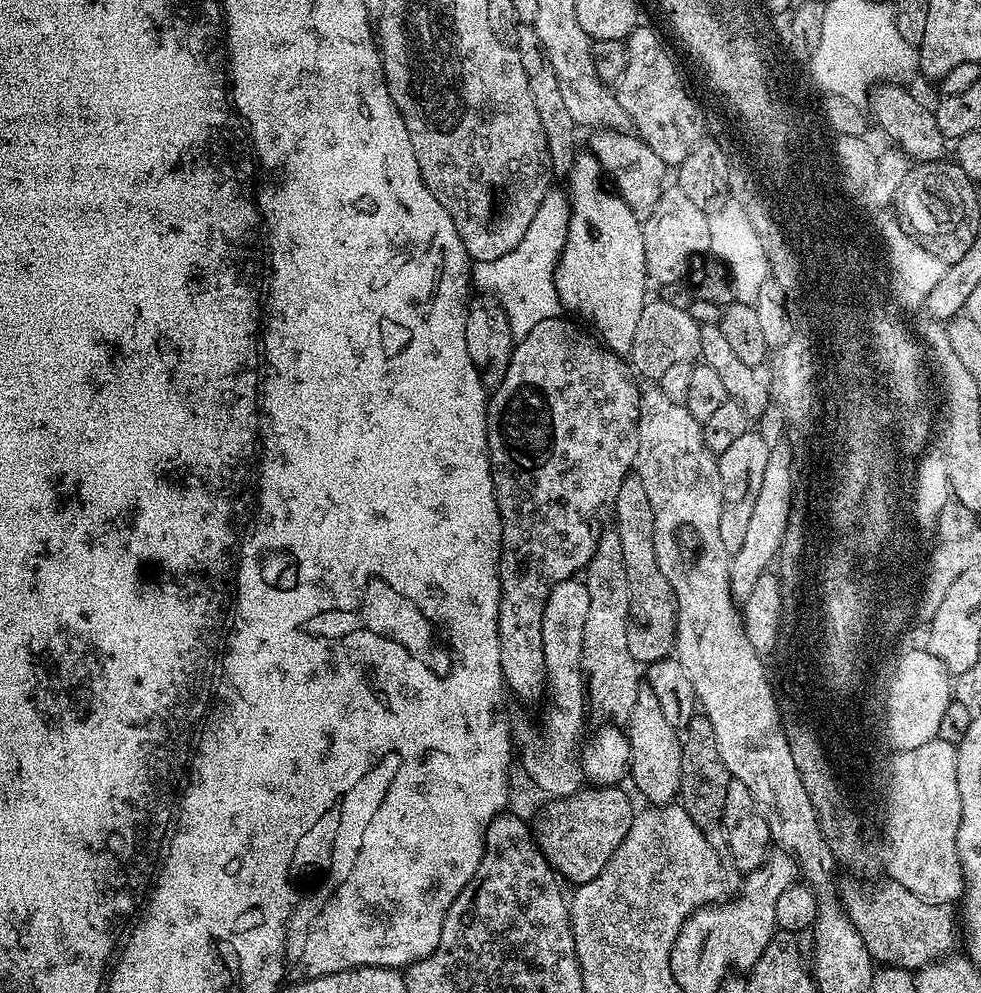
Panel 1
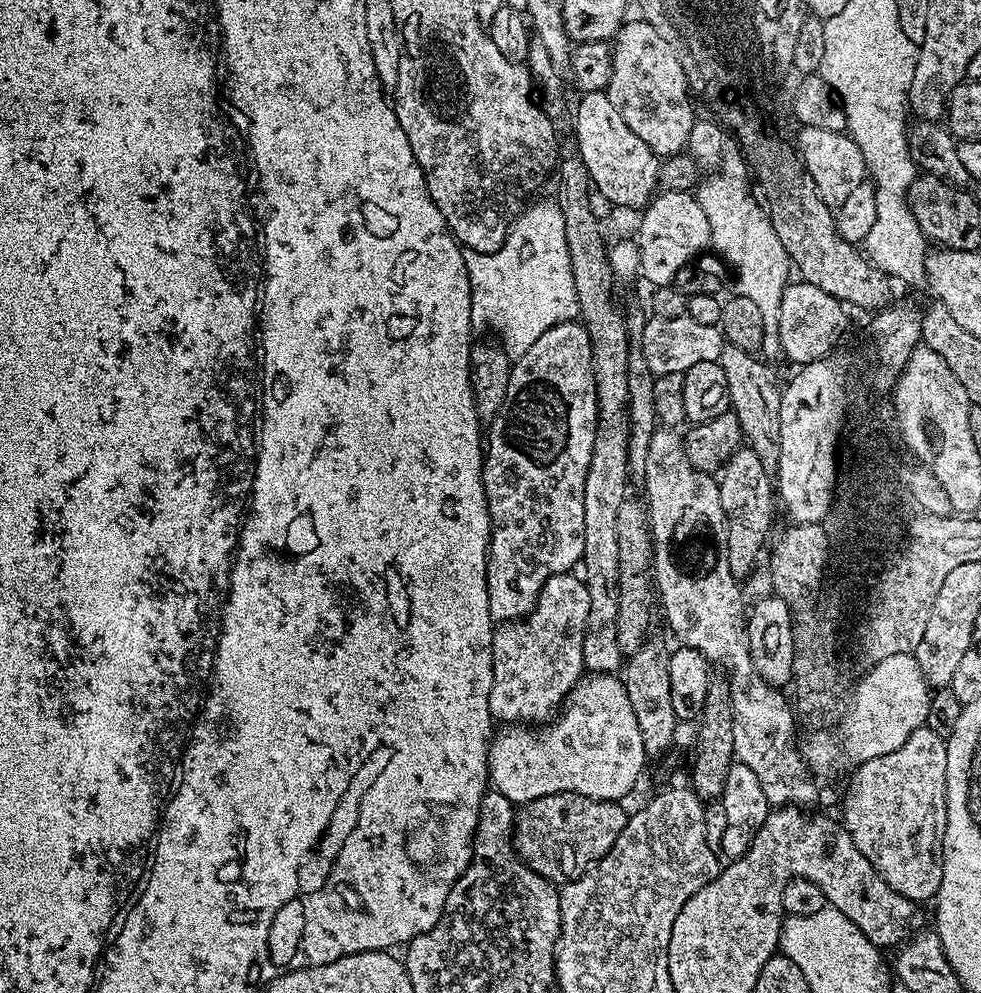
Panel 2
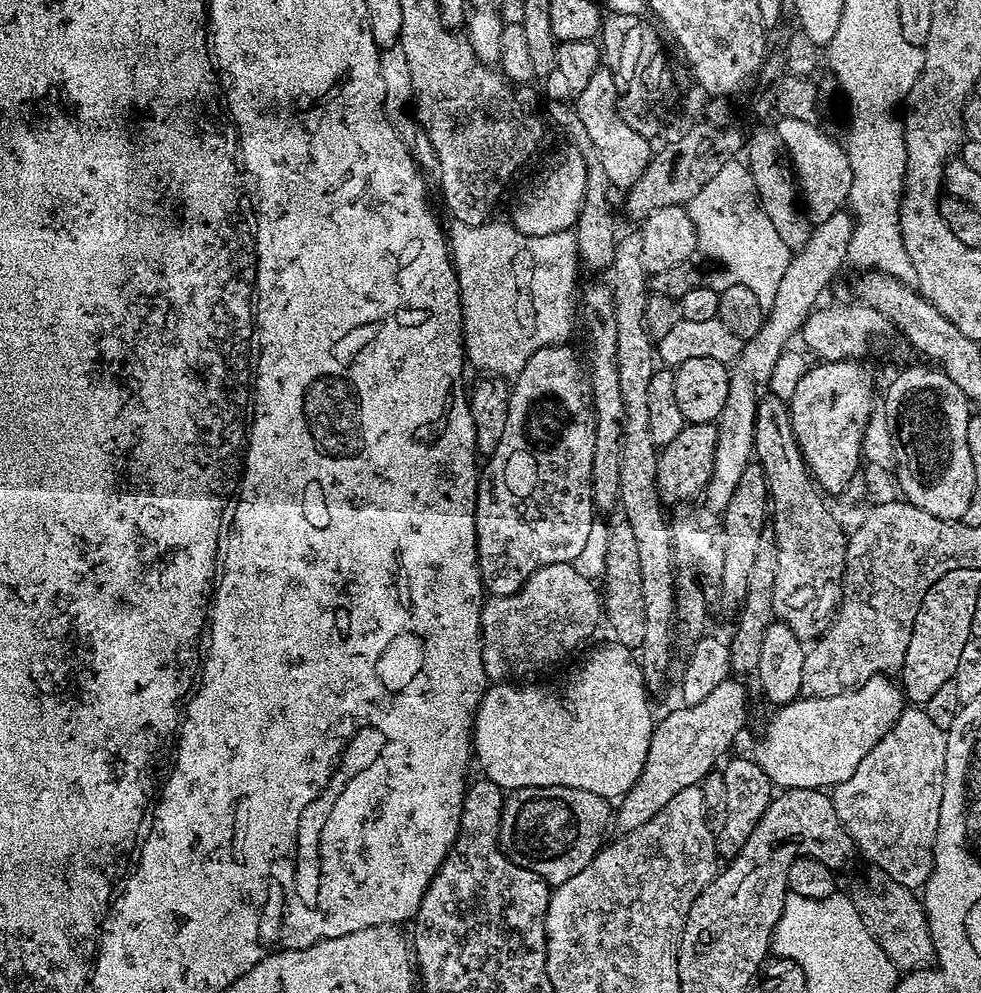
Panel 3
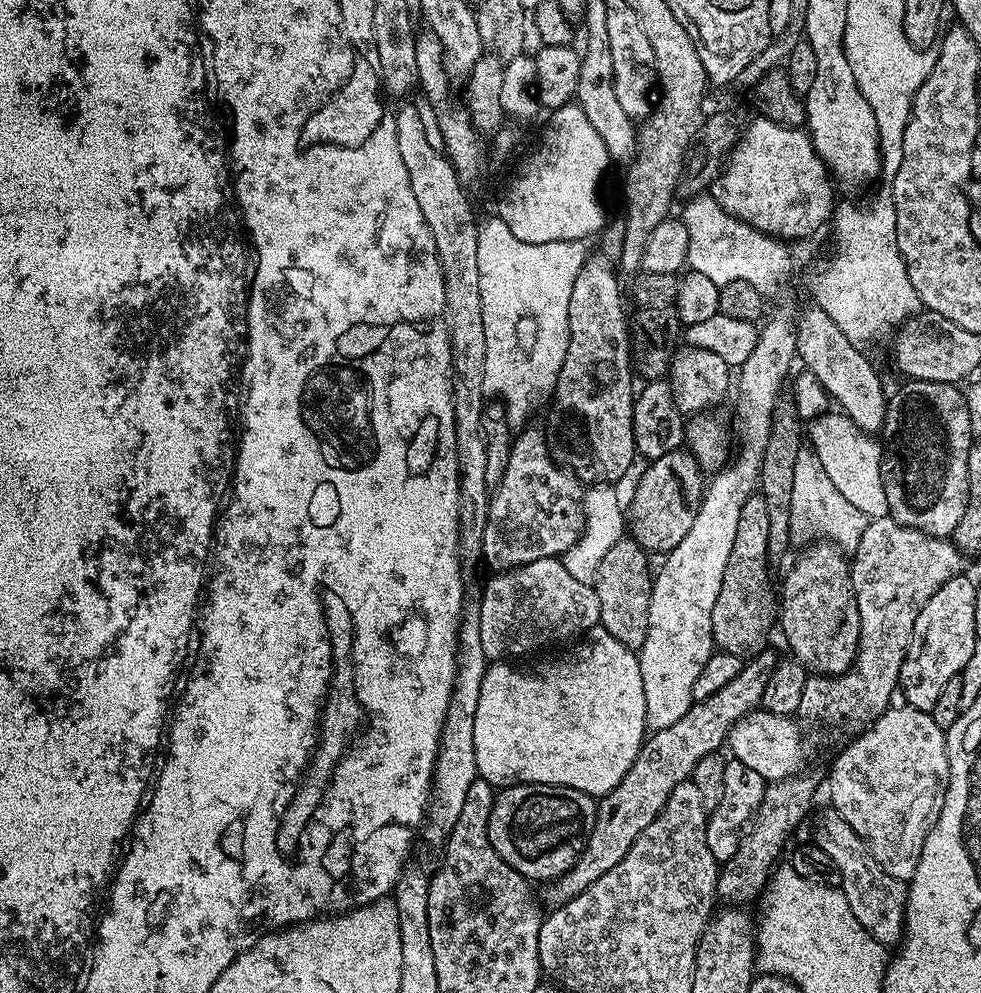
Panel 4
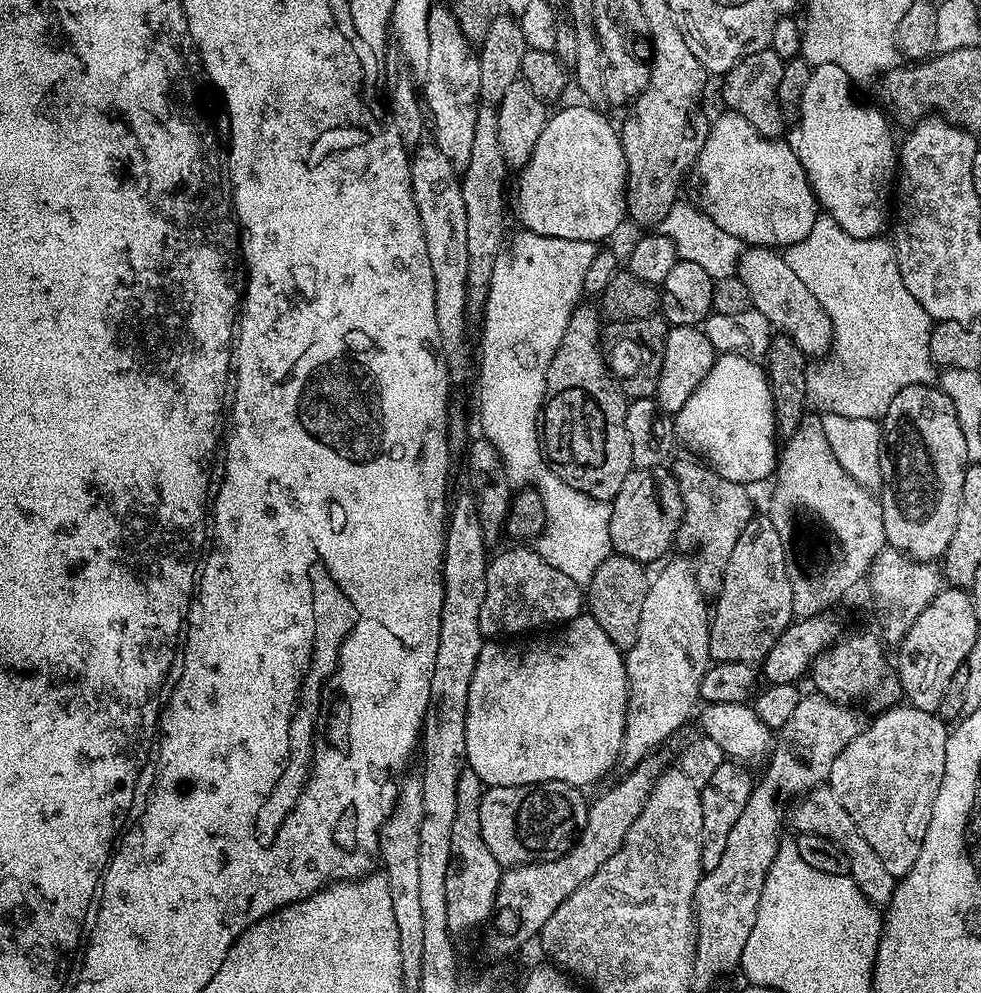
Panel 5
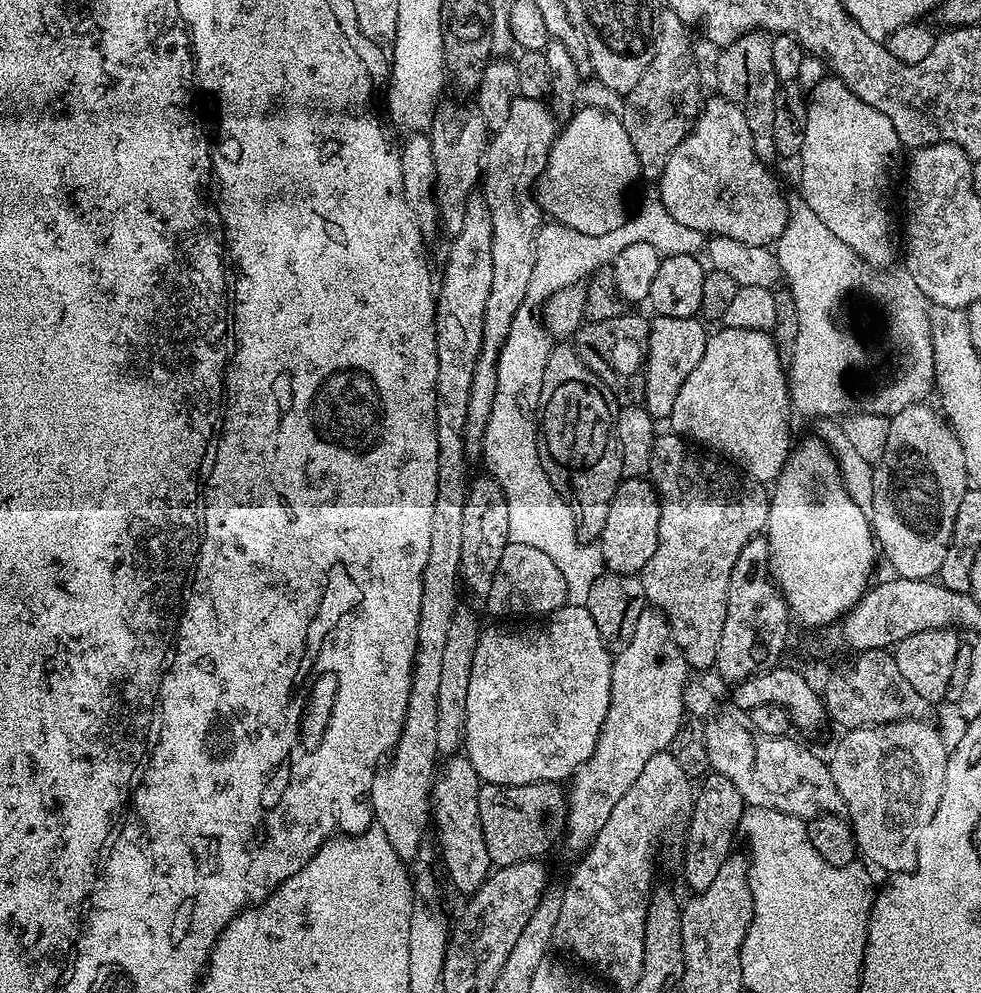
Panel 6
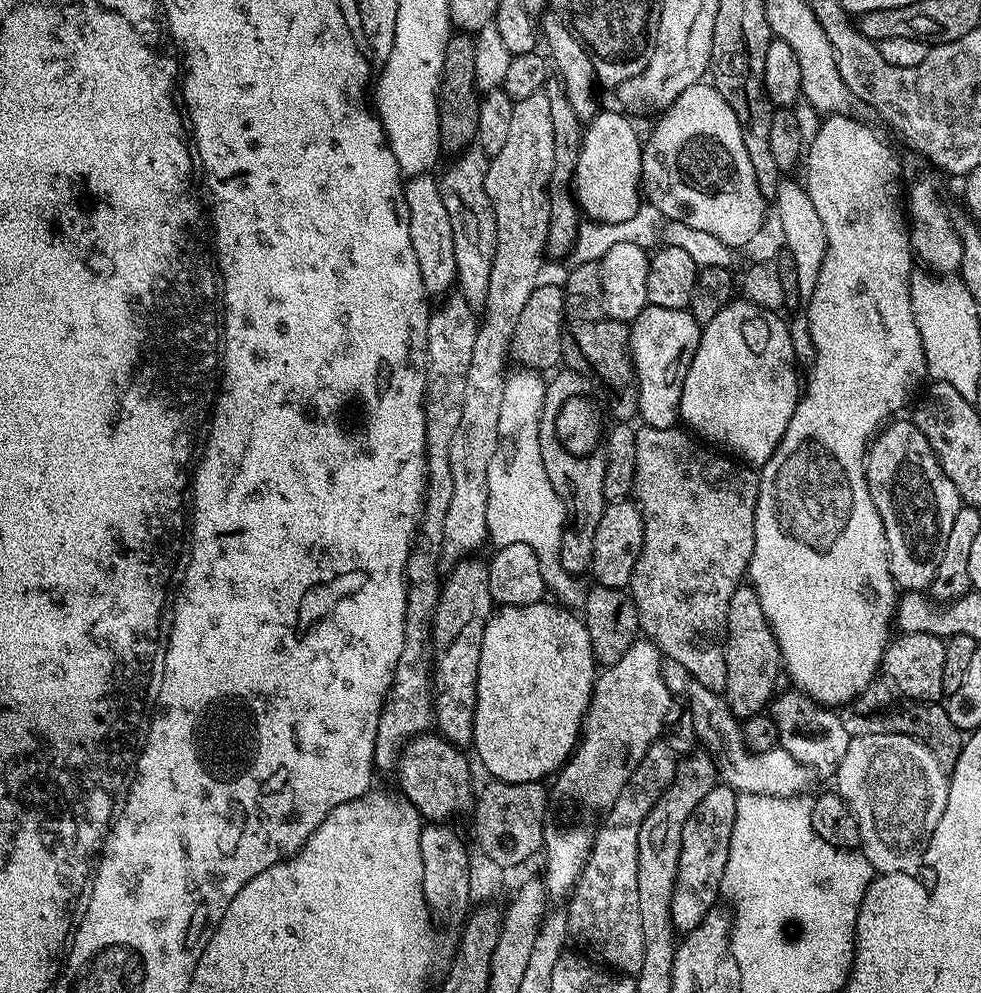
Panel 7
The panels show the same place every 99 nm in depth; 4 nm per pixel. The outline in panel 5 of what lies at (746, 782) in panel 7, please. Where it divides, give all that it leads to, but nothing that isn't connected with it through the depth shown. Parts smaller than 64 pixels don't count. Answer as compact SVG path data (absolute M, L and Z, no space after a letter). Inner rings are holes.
M831 786L814 788L799 797L791 805L790 824L791 827L793 824L797 828L795 830L797 833L818 834L822 838L834 842L834 846L838 846L848 859L848 875L856 883L858 890L862 890L862 894L872 904L887 906L896 889L897 877L891 876L886 870L886 866L882 866L882 858L878 858L878 854L874 854L870 842L866 842L866 838L862 838L862 834L854 826L854 818L850 818L850 814L846 814L846 806L842 806L840 795Z

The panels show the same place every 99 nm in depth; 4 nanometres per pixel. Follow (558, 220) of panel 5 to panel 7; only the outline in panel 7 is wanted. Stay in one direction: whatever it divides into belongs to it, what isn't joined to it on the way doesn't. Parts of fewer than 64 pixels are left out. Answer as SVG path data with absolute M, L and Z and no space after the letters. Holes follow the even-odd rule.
M597 111L596 117L587 121L580 138L574 181L576 203L589 221L598 224L626 222L626 218L638 214L642 203L642 136L636 133L635 126L628 121L631 119L623 111L615 111Z

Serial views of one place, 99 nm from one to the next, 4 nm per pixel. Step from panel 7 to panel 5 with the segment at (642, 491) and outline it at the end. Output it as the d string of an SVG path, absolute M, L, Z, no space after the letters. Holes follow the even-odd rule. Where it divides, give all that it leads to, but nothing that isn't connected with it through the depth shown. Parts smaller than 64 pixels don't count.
M696 458L688 459L692 460L680 460L676 465L671 465L670 468L672 475L675 476L676 481L678 482L678 490L682 494L682 506L684 507L684 517L682 518L682 522L680 523L678 540L679 543L684 543L688 548L700 548L700 564L698 560L698 579L701 585L708 586L708 584L712 584L712 586L716 586L719 585L720 579L724 577L724 567L726 566L726 562L730 558L730 550L734 550L734 542L738 542L738 534L742 534L742 530L746 530L746 522L750 522L750 518L754 514L754 508L752 508L752 496L750 493L748 493L751 491L749 491L749 489L743 484L739 484L738 482L730 482L726 478L722 478L707 463L701 462Z

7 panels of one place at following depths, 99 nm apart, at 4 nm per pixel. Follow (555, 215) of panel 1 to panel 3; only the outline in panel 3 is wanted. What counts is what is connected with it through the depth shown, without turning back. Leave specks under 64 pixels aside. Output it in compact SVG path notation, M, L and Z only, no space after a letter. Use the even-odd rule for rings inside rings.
M511 223L495 224L457 224L450 228L450 251L452 262L456 265L456 277L460 287L460 304L464 308L464 354L469 365L472 364L484 374L514 378L524 369L526 362L538 354L538 350L549 348L555 344L563 344L572 332L572 291L576 288L576 268L578 269L578 246L576 245L575 231L555 232L554 234L542 234L541 236L527 236Z

